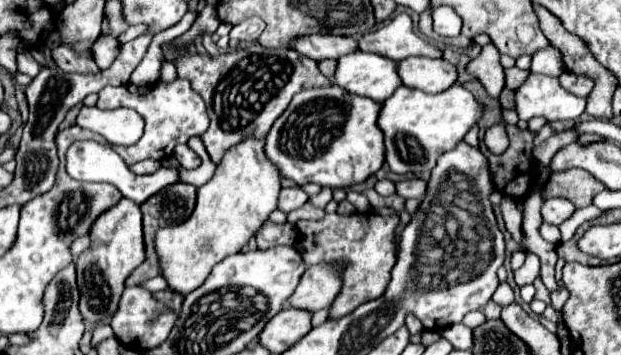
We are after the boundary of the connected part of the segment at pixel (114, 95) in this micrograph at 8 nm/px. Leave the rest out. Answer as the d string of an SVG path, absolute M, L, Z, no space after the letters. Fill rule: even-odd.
M176 78L168 84L158 80L152 86L134 86L134 84L106 86L104 90L98 92L98 108L120 108L120 106L134 108L146 120L142 140L138 140L134 146L118 146L118 154L124 158L128 166L146 158L154 160L170 158L178 142L186 144L192 136L202 136L210 124L204 100L190 88L190 82L182 78Z

